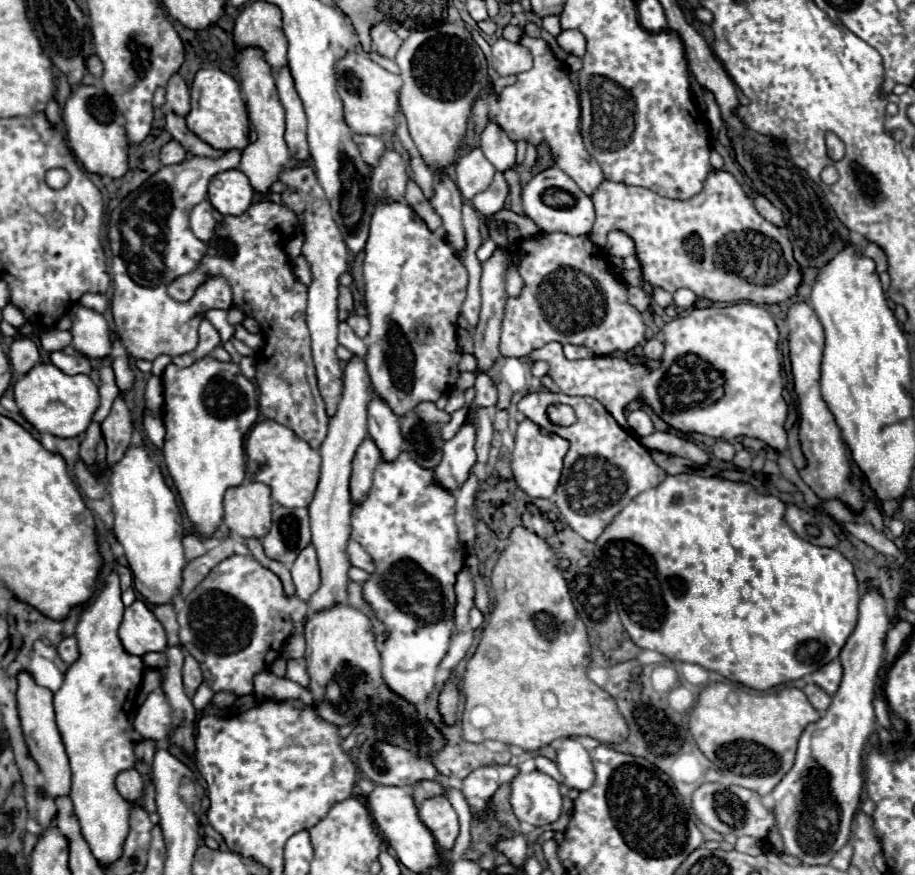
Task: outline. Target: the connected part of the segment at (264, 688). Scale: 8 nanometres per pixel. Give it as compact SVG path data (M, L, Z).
M270 670L260 672L256 676L254 690L256 690L258 700L278 700L278 702L280 700L300 700L310 706L314 704L312 694L304 686L300 686L288 678L278 678Z

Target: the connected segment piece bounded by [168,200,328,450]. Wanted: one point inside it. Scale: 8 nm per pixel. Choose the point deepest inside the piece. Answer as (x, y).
(247, 250)

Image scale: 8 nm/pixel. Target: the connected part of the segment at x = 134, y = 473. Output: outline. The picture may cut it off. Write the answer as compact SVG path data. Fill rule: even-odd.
M144 444L128 446L124 458L112 466L108 494L112 498L114 534L122 544L128 566L134 574L134 588L152 604L172 602L180 592L182 568L186 564L182 552L182 512L176 504L174 492L160 472L160 466L152 460Z

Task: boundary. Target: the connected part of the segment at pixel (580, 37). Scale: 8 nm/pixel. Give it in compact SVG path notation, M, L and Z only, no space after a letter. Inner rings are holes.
M564 30L556 40L558 40L558 44L562 46L562 50L566 50L568 54L584 56L584 52L586 52L586 44L584 44L584 34L582 34L582 32Z

